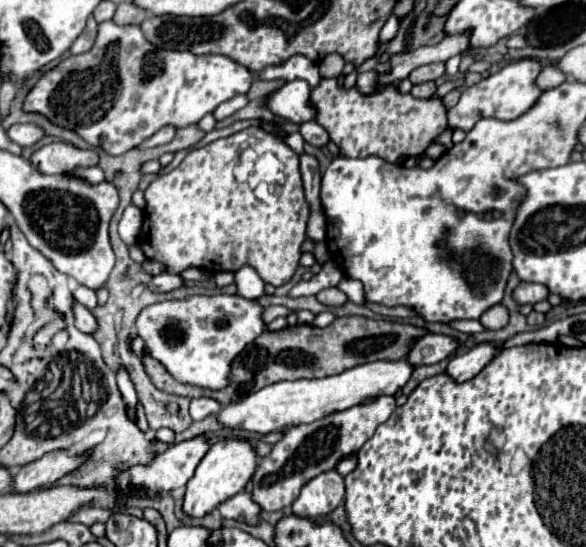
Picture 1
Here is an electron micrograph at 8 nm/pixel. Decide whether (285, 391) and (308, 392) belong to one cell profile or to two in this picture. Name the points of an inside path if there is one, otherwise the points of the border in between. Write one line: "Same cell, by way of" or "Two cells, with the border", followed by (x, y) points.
Same cell, by way of (295, 396)

